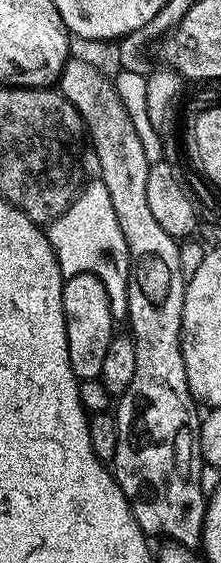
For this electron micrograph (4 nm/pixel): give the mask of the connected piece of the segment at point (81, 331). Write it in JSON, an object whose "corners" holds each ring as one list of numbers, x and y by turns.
{"corners":[[75,274,61,285,61,301,67,330,67,354,71,370,78,381,98,379,103,370,103,358,107,346,115,335,115,321,107,286,95,274]]}

